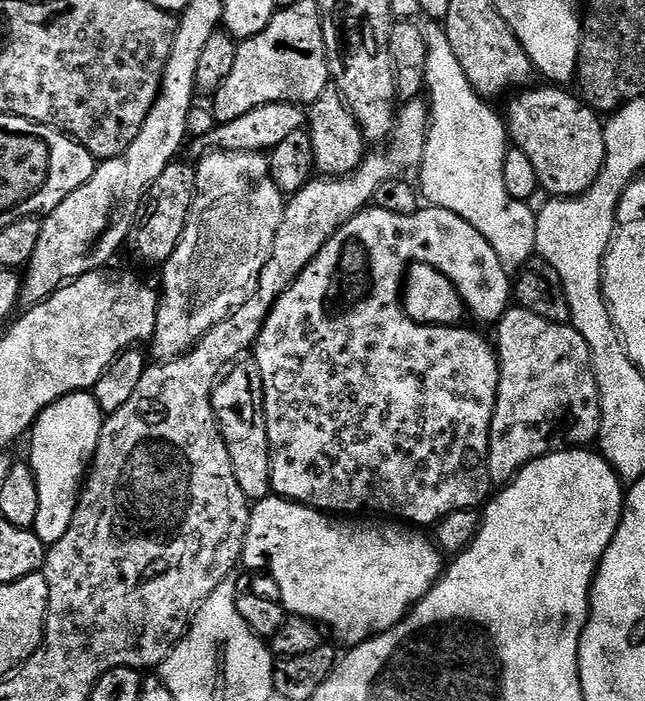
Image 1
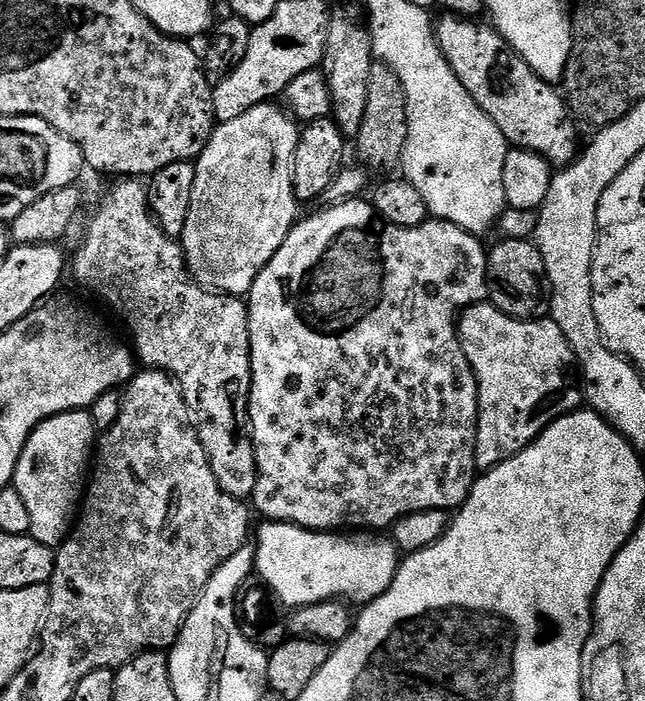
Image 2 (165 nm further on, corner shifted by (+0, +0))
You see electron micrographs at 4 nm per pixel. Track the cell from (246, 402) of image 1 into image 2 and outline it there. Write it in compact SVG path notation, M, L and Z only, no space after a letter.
M120 178L116 184L104 196L104 201L100 204L100 209L92 216L92 221L88 224L88 229L84 232L84 241L80 244L80 249L76 252L76 257L71 257L70 272L76 275L76 280L84 288L89 288L92 292L97 292L118 315L124 319L124 324L128 327L128 332L132 335L130 339L131 347L134 349L134 356L145 369L159 370L167 372L180 386L180 393L184 396L186 406L192 411L195 423L198 425L200 441L208 455L210 466L214 470L214 478L218 478L218 486L230 498L247 501L254 494L254 486L258 482L258 466L256 465L256 455L254 454L254 442L248 426L248 399L252 389L252 347L250 346L250 334L248 333L248 305L241 297L225 296L223 292L214 292L203 288L192 278L188 270L188 263L184 257L184 249L173 237L167 236L161 230L160 225L152 219L152 211L148 205L147 187L136 178Z

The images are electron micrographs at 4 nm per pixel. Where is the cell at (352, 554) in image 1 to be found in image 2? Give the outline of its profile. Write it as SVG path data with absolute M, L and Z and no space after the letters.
M277 520L261 525L261 528L257 532L255 529L254 532L255 571L258 576L260 572L259 579L292 610L305 608L323 600L345 600L353 605L356 603L356 606L366 605L372 600L377 600L390 587L402 563L401 553L384 534L373 534L368 530L352 530L347 534L341 534L336 530L316 532L312 528L299 528L296 524L283 524Z

